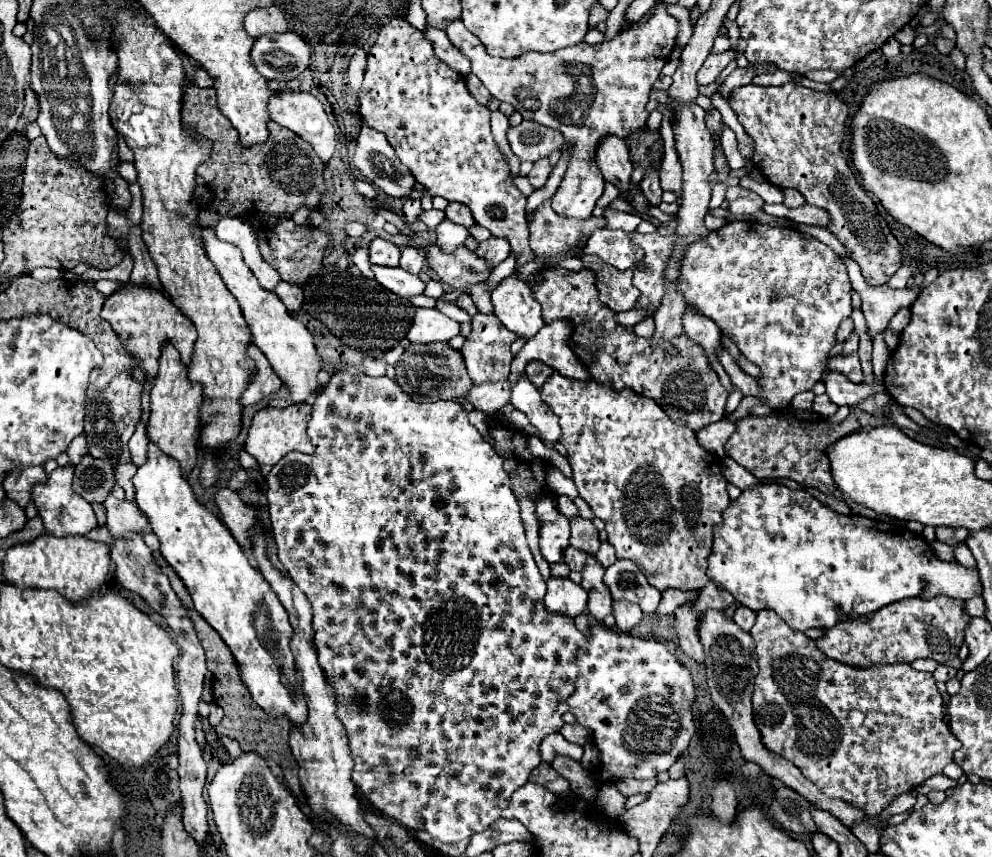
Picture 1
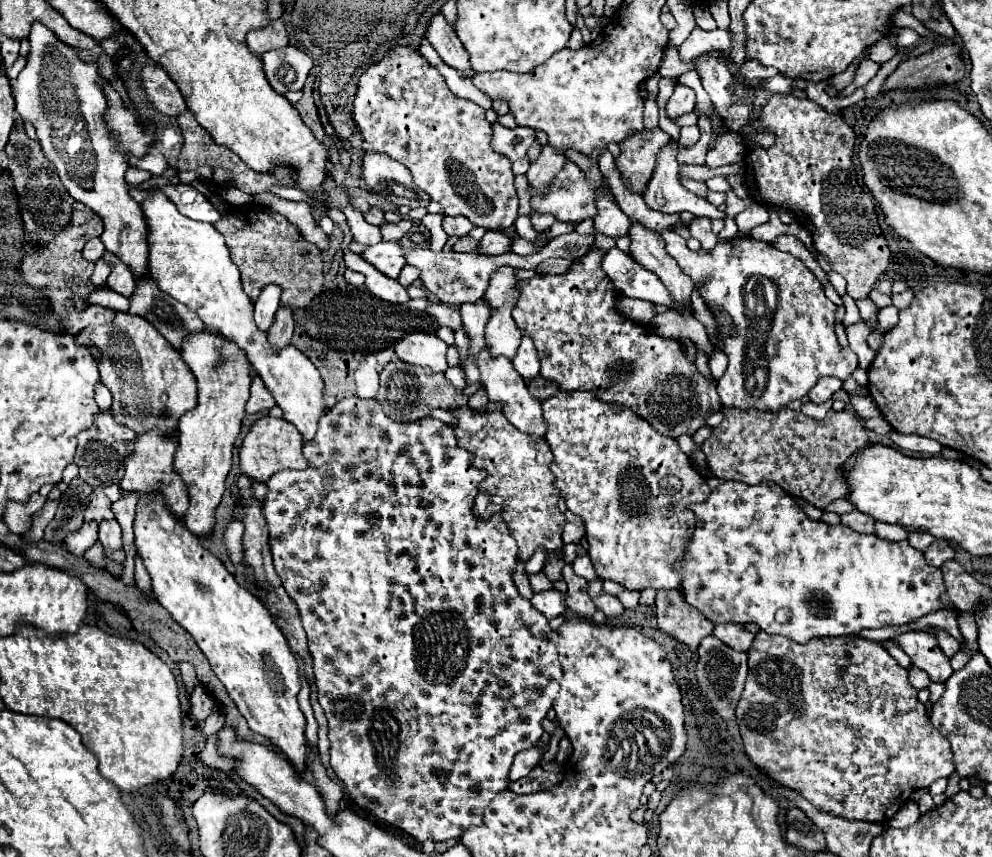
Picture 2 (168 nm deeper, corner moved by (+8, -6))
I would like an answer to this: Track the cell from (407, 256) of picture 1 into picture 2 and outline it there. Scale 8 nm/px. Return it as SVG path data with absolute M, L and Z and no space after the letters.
M406 265L406 267L400 271L400 275L398 275L398 283L404 285L404 287L408 287L408 285L412 285L418 277L420 277L420 271L416 271L416 267L412 267L412 265Z

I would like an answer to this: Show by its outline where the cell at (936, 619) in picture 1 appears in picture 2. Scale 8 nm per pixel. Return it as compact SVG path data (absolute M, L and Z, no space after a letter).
M928 627L924 631L906 631L894 641L910 657L912 665L926 671L932 681L946 681L954 673L950 659L942 653L936 641L936 627Z

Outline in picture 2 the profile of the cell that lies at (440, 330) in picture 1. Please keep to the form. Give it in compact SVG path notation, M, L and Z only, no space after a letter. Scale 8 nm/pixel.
M414 331L396 343L396 355L412 365L430 367L432 371L446 371L446 343L434 333Z

